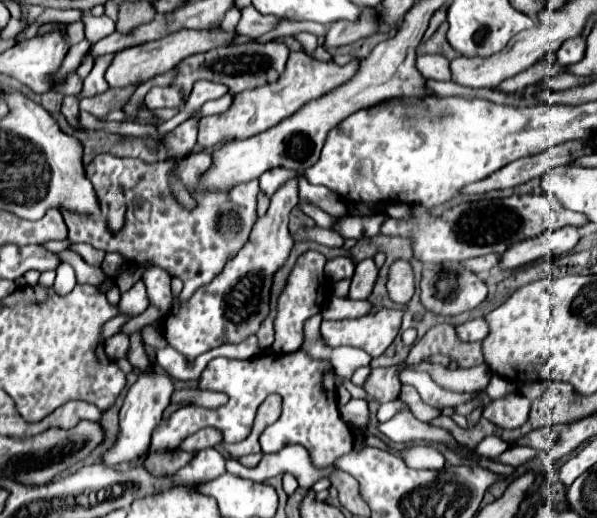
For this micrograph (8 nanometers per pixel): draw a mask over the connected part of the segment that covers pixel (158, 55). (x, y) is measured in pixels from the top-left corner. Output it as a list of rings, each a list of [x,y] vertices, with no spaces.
[[[215,27],[215,29],[179,29],[179,31],[169,33],[167,37],[159,39],[159,41],[147,41],[143,45],[129,47],[127,51],[117,53],[117,57],[113,59],[113,63],[109,65],[109,69],[105,73],[105,79],[107,79],[109,87],[141,85],[141,83],[153,79],[155,75],[167,73],[171,67],[175,67],[187,55],[195,55],[195,53],[203,53],[203,51],[209,51],[215,47],[231,45],[235,37],[237,37],[237,31],[227,33],[221,27]]]

